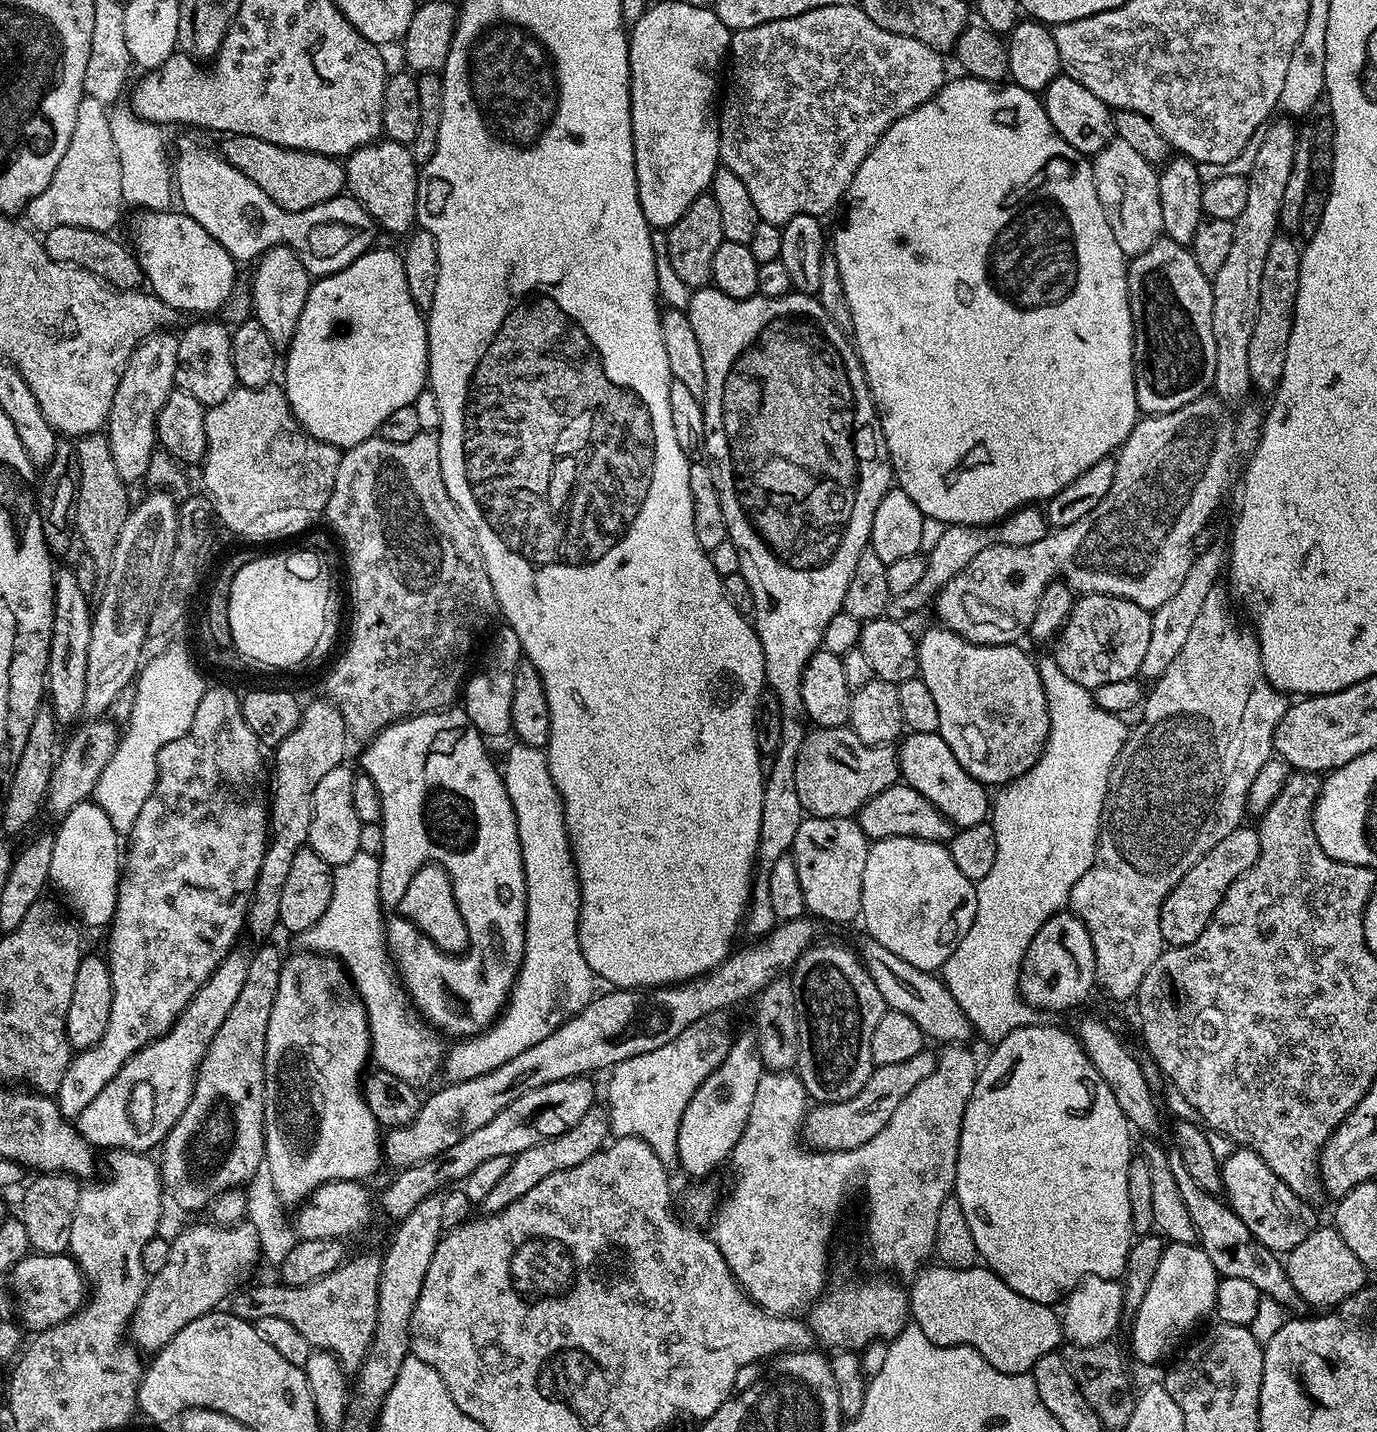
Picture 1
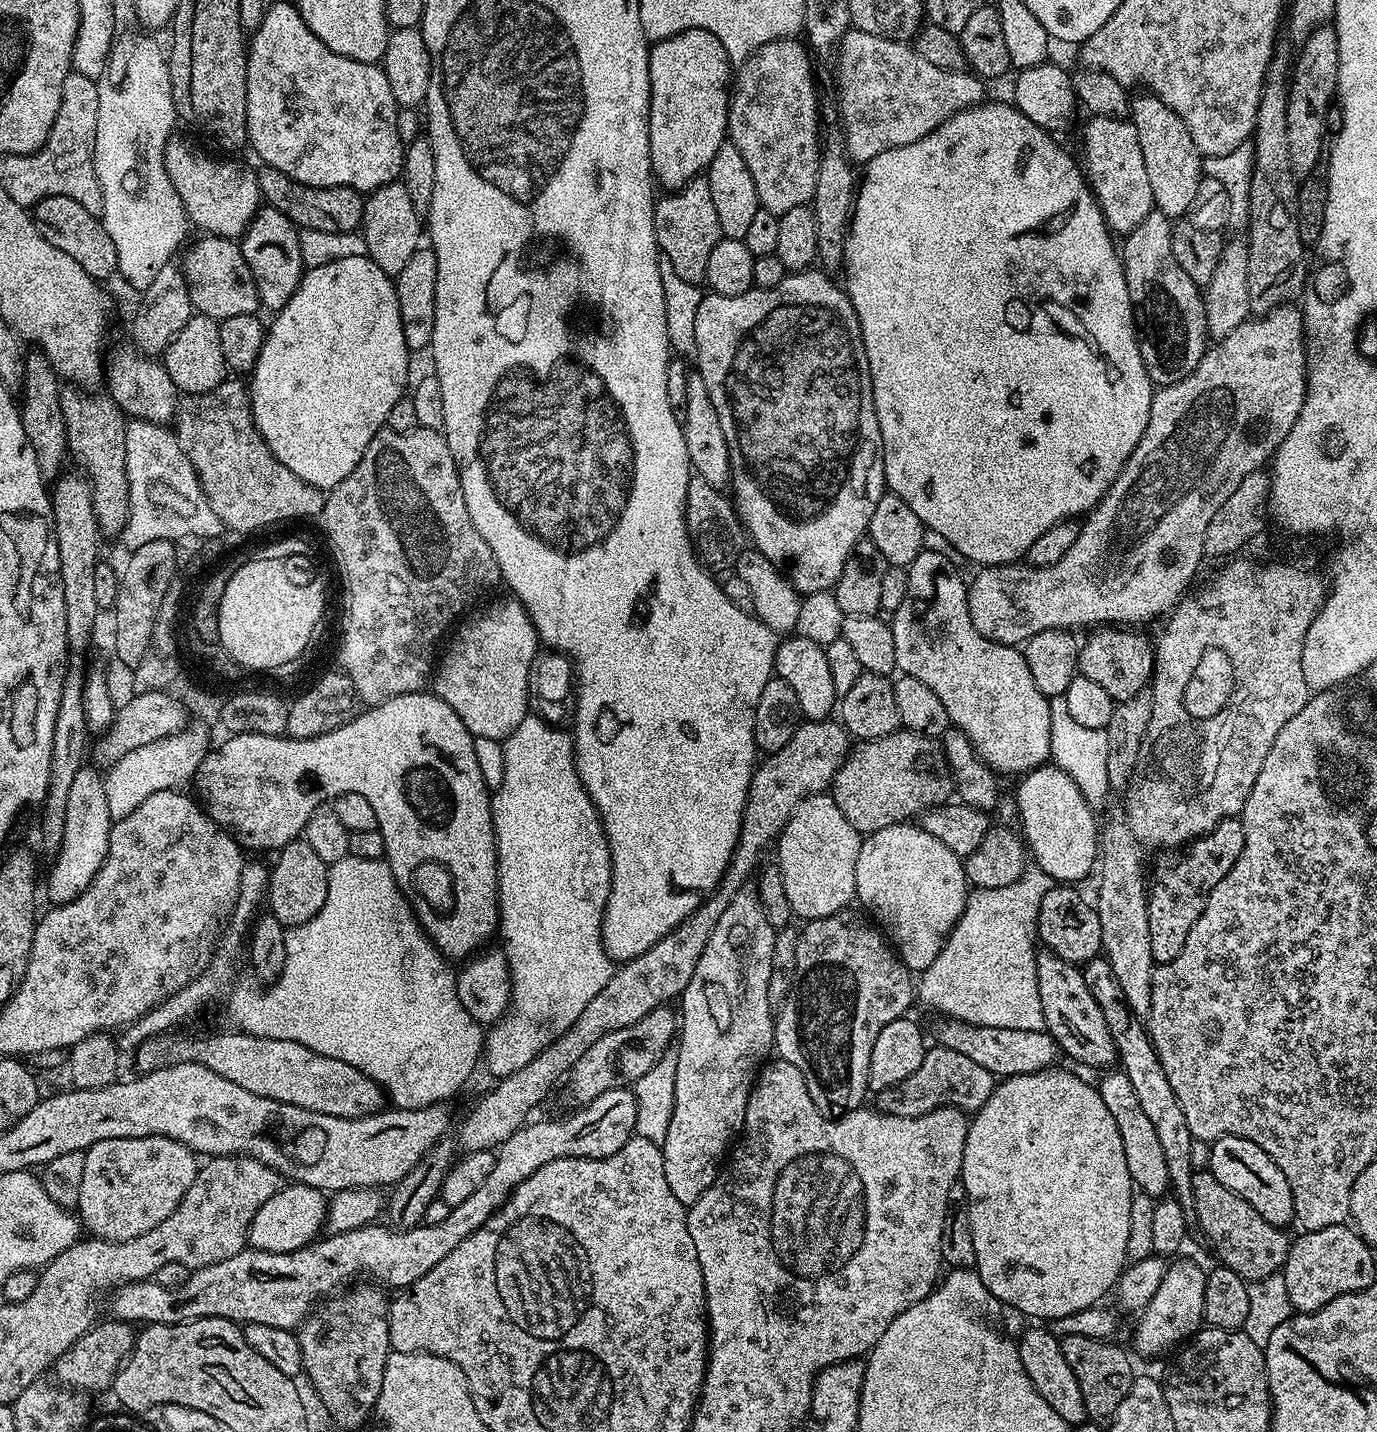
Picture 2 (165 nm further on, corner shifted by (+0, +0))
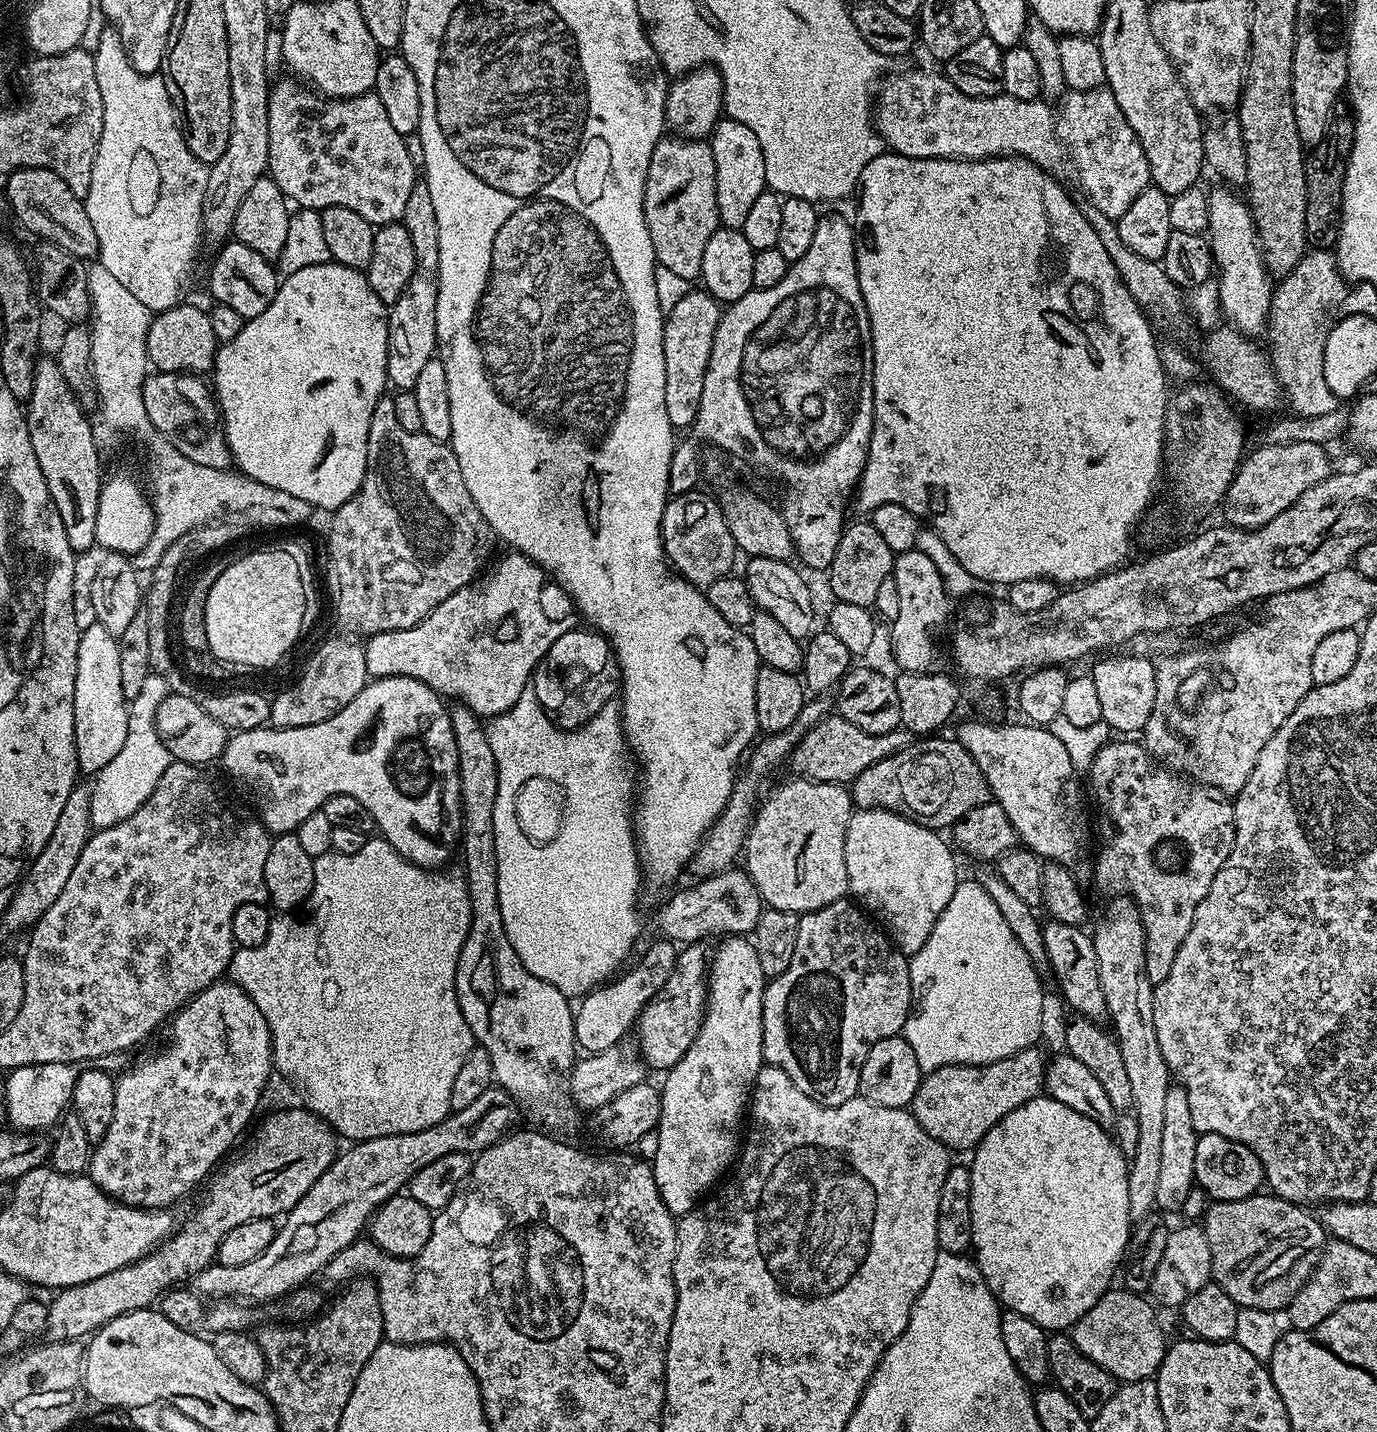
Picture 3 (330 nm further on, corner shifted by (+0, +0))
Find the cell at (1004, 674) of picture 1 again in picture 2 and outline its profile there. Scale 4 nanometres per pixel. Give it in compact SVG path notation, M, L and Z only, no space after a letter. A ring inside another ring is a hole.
M924 549L908 566L906 598L892 613L897 669L926 683L942 701L949 723L967 736L975 752L995 773L1023 775L1045 765L1050 752L1050 704L1031 677L1023 653L1013 645L996 643L979 634L970 618L967 581L963 580L947 553Z

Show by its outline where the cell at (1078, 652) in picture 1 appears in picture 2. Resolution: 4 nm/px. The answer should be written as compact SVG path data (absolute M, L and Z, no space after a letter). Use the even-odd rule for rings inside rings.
M1104 626L1099 630L1093 631L1096 632L1092 637L1087 641L1086 639L1080 645L1080 670L1079 675L1085 676L1086 678L1090 678L1090 682L1098 682L1098 686L1102 686L1102 690L1106 690L1106 694L1110 694L1110 698L1113 702L1119 702L1122 700L1132 700L1134 697L1139 694L1139 692L1145 691L1149 687L1150 681L1154 676L1154 648L1151 643L1147 644L1146 641L1143 640L1142 637L1139 636L1139 631L1129 630L1124 626Z

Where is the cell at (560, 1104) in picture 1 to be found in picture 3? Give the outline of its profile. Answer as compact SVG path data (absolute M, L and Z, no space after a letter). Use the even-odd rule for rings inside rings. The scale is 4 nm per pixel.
M703 943L683 945L676 953L676 965L667 978L665 985L648 1005L641 1010L638 1019L638 1047L644 1063L649 1069L673 1068L690 1050L690 1042L698 1036L704 1021L704 1007L708 1004L708 980L710 952Z

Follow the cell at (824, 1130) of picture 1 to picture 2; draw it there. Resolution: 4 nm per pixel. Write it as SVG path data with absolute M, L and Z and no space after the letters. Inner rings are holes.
M939 1046L929 1047L922 1058L922 1066L910 1074L910 1078L902 1078L902 1082L893 1088L882 1090L875 1097L875 1107L887 1116L914 1118L922 1114L930 1114L936 1108L959 1108L965 1114L975 1114L990 1098L996 1089L998 1080L990 1074L990 1070L978 1066L966 1054L958 1054L958 1050L950 1050Z

